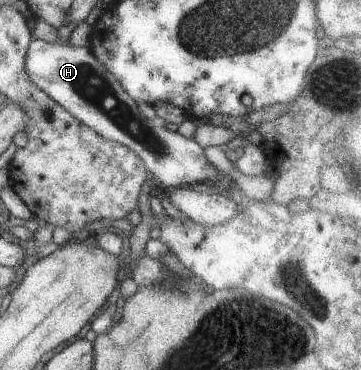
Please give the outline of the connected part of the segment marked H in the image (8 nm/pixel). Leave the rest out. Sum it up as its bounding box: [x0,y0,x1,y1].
[24,40,236,195]

